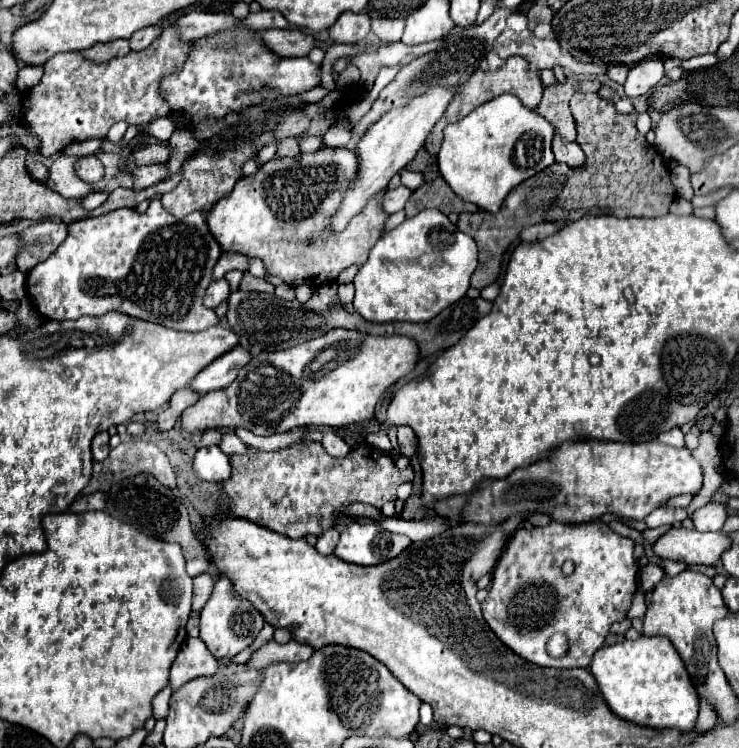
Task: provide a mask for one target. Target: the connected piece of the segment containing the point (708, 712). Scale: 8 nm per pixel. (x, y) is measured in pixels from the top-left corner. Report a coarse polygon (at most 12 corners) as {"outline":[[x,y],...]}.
{"outline":[[701,700],[697,732],[707,732],[717,724],[717,712]]}

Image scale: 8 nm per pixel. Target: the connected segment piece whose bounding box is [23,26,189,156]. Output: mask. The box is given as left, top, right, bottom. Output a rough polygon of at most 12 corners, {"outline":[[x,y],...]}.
{"outline":[[167,26],[105,64],[43,64],[23,102],[41,154],[169,116],[161,76],[189,42]]}

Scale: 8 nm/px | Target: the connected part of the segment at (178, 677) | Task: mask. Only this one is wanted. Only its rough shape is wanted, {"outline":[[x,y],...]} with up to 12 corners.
{"outline":[[187,638],[171,666],[171,690],[219,668],[201,638]]}

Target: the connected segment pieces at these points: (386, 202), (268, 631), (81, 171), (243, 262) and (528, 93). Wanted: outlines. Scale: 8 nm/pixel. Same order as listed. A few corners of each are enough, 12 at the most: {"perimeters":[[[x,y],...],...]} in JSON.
{"perimeters":[[[405,186],[387,190],[381,200],[385,214],[403,210],[411,196]],[[265,624],[255,642],[251,644],[253,650],[261,648],[263,644],[273,638],[271,624]],[[95,156],[77,160],[77,176],[85,182],[103,178],[103,164]],[[223,252],[213,268],[213,280],[231,270],[245,272],[249,256]],[[521,56],[495,72],[473,72],[427,136],[427,152],[439,152],[443,130],[477,106],[515,94],[531,110],[543,84]]]}

